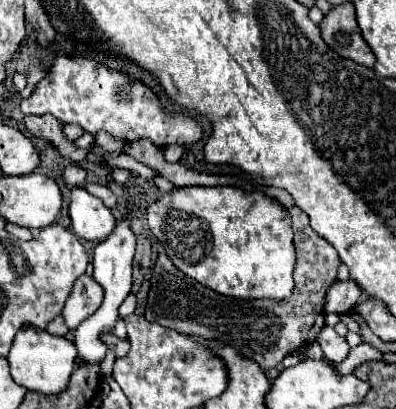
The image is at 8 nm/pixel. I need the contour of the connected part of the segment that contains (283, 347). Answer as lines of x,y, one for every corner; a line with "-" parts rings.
292,206
288,208
290,214
290,228
294,232
294,246
296,246
296,270
294,270
294,280
296,280
296,288
292,292
290,298
286,300
272,300
272,298
258,298
258,300
236,300
236,298
228,298
222,296
202,284
198,284
196,280
190,280
186,274
182,274
172,260
166,254
160,254
156,264
154,264
154,274
152,274
152,286
148,292
148,304
146,304
146,320
150,322
158,322
164,328
182,332
182,334
194,334
194,336
202,336
206,340
220,340
224,344
230,344
234,348
238,348
246,358
258,362
264,370
276,368
282,358
302,346
308,346
316,340
318,332
324,328
324,298
328,288
338,280
336,272
340,266
340,258
336,254
336,250
322,240
308,224
308,216
304,212
300,212
300,208

